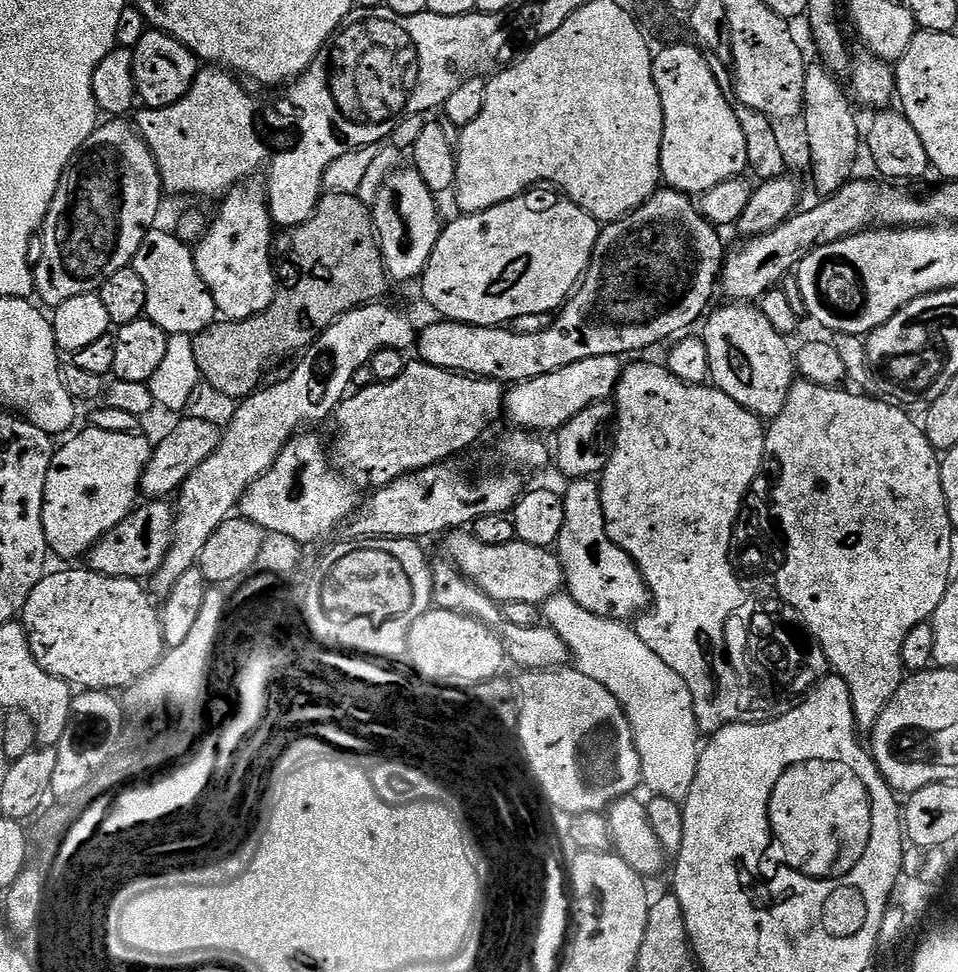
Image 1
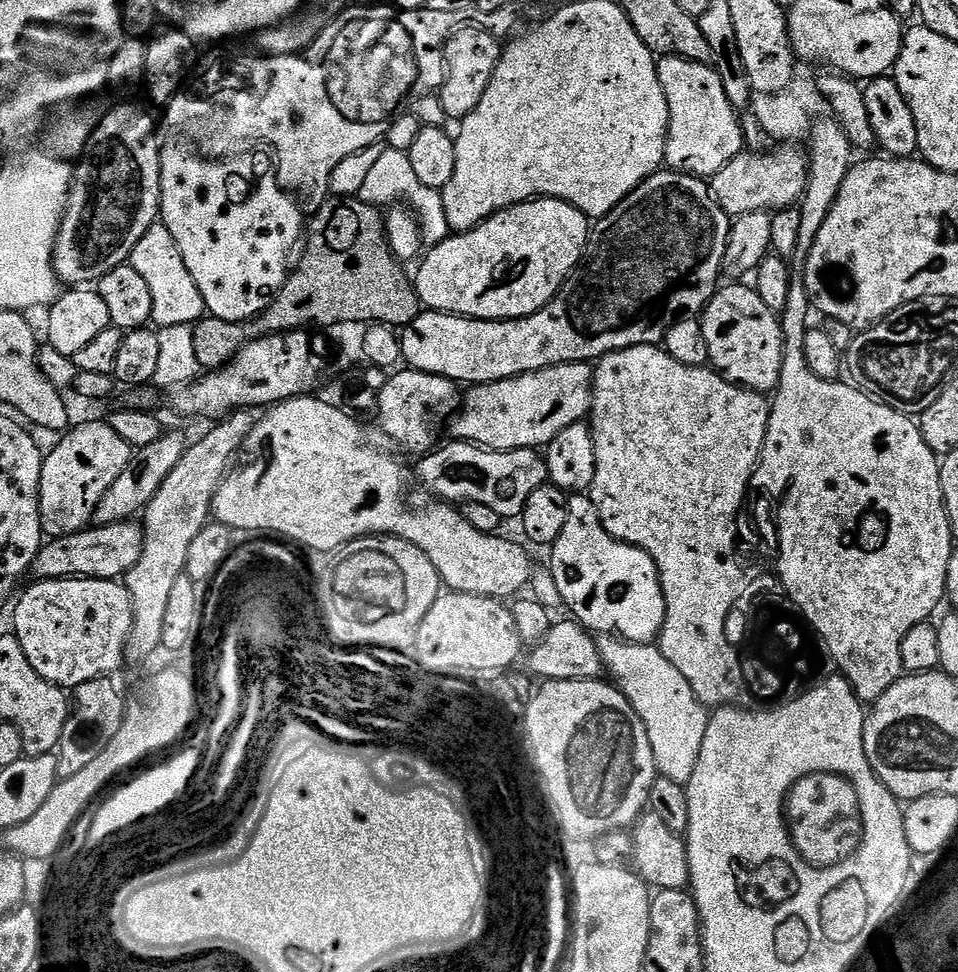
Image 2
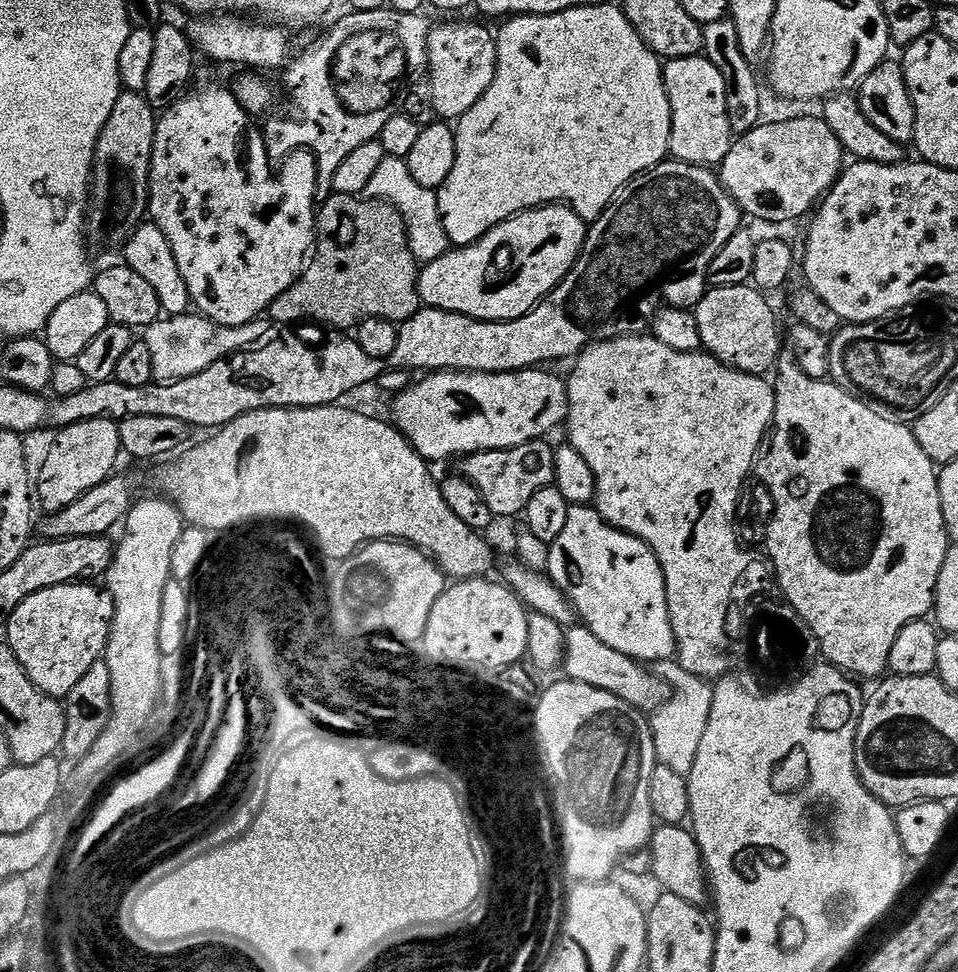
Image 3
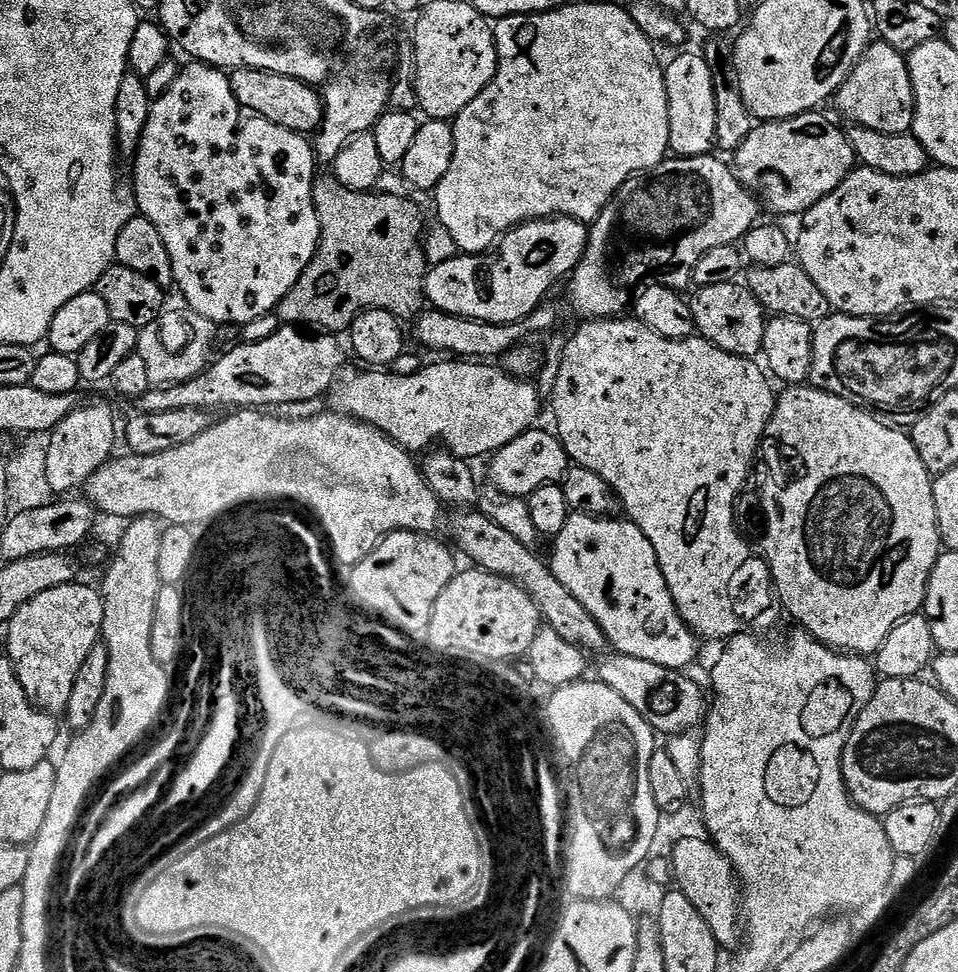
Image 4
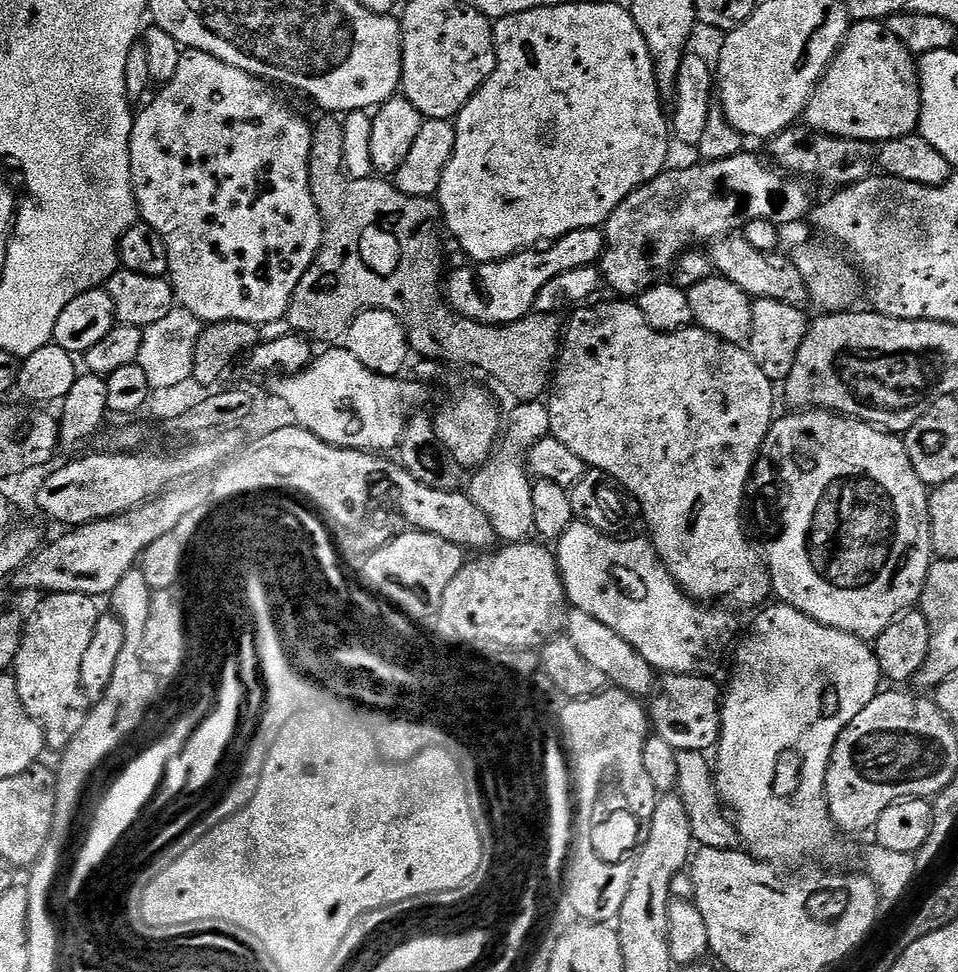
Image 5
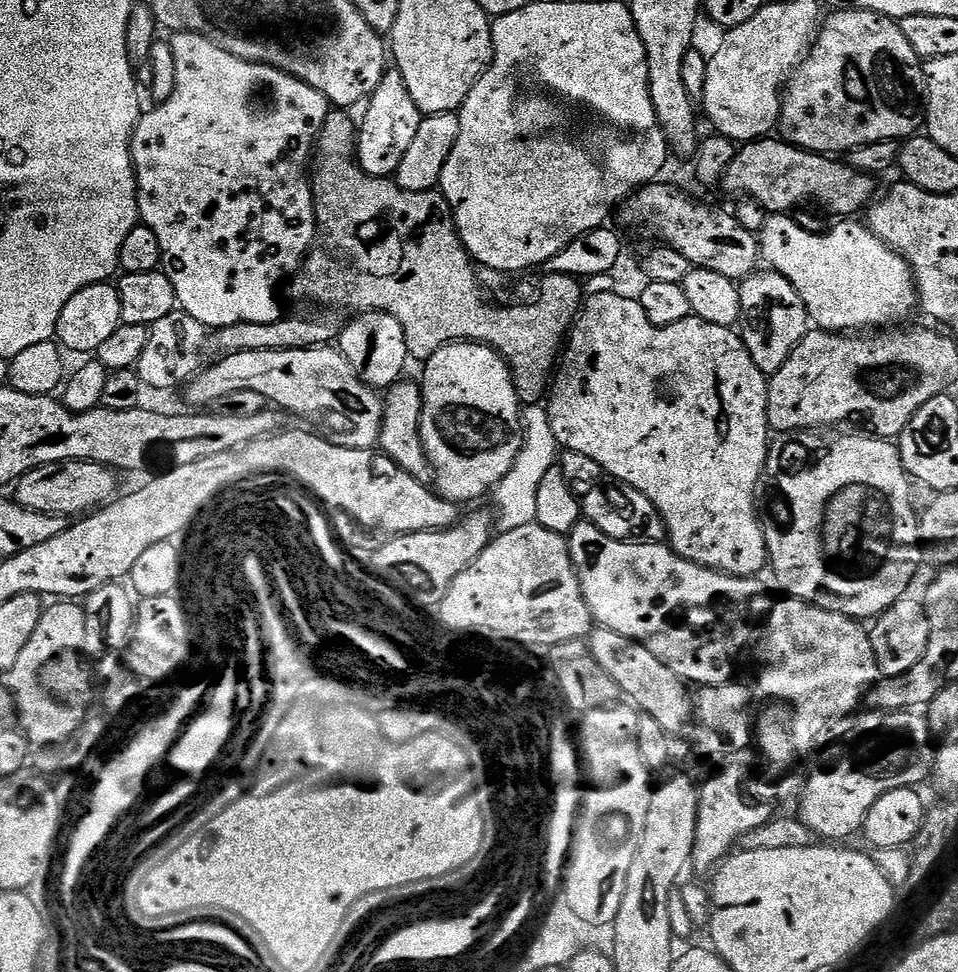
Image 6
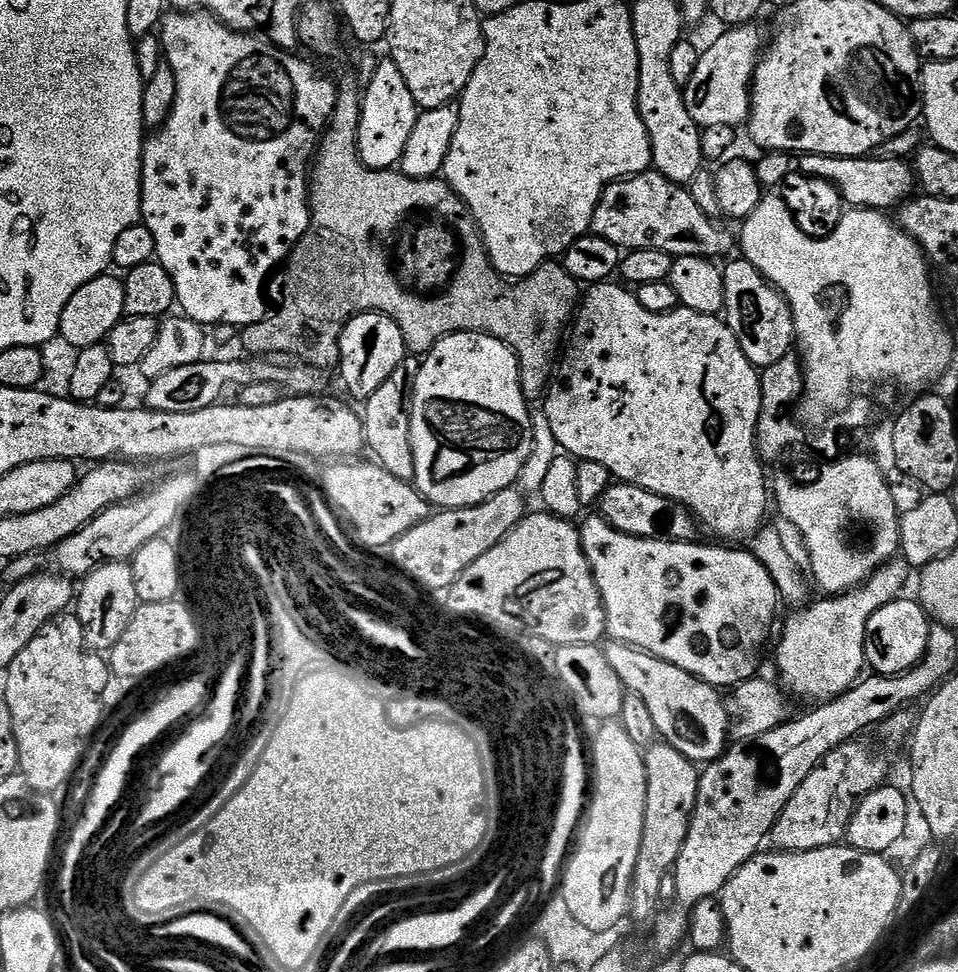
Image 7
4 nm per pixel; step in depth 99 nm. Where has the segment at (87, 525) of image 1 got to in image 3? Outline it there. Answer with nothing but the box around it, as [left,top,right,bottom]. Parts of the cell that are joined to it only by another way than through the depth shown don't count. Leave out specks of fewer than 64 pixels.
[38,420,121,514]

